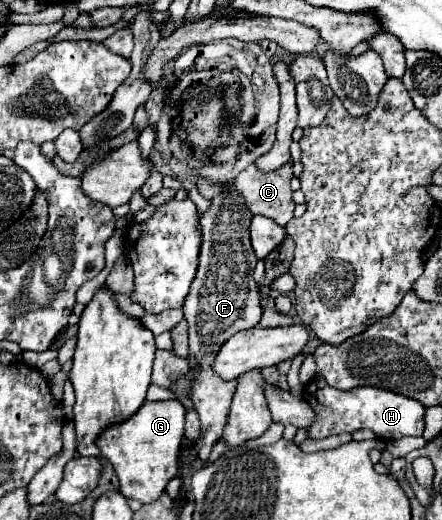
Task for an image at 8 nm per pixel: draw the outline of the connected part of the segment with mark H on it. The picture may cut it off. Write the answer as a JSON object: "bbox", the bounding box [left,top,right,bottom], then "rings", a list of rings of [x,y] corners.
{"bbox":[305,376,425,440],"rings":[[[315,376],[305,386],[305,400],[317,412],[317,422],[307,430],[309,438],[327,438],[331,434],[355,432],[361,428],[373,430],[381,440],[399,440],[403,436],[421,436],[423,434],[423,414],[425,406],[407,396],[381,390],[381,388],[353,388],[349,392],[331,388],[323,378]]]}

